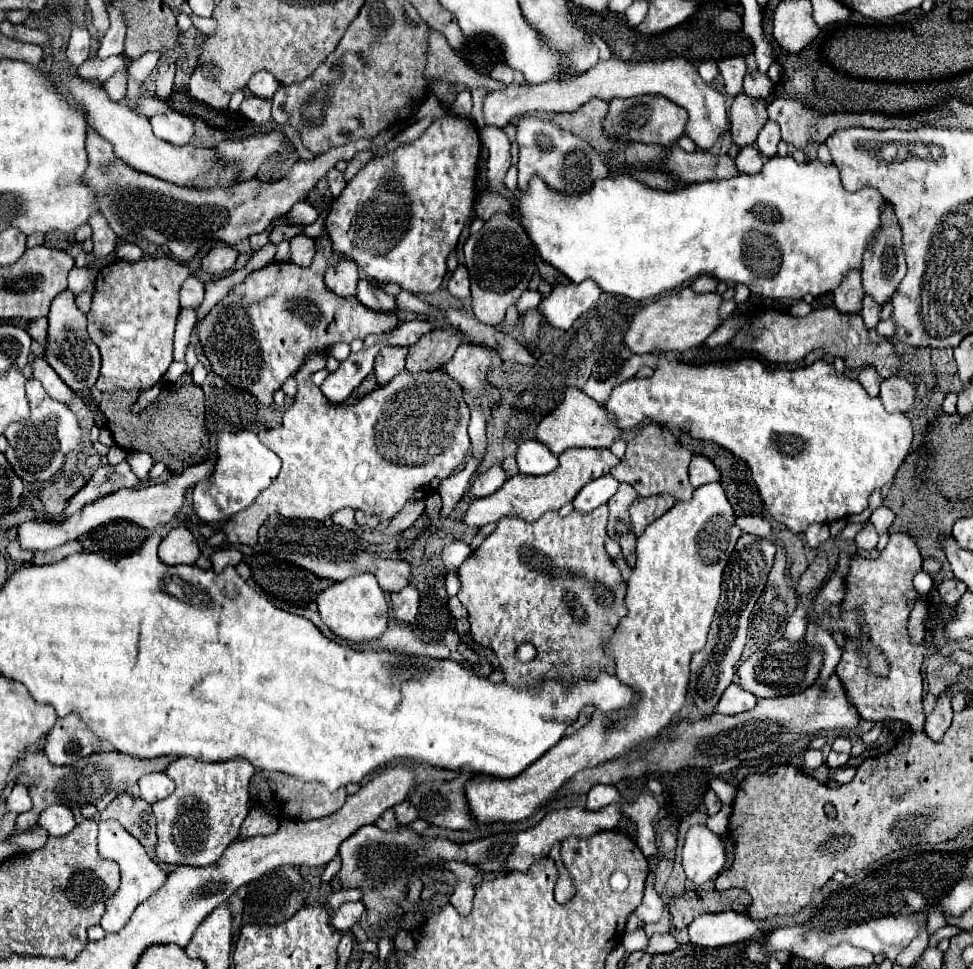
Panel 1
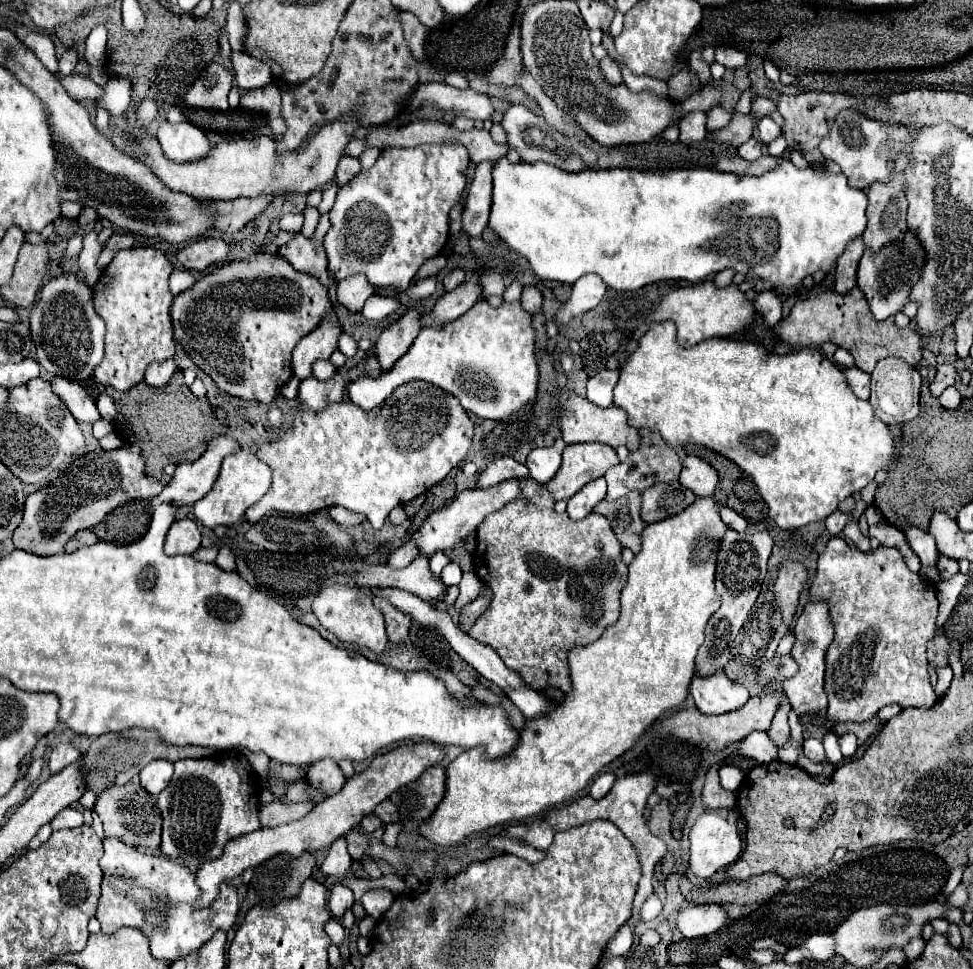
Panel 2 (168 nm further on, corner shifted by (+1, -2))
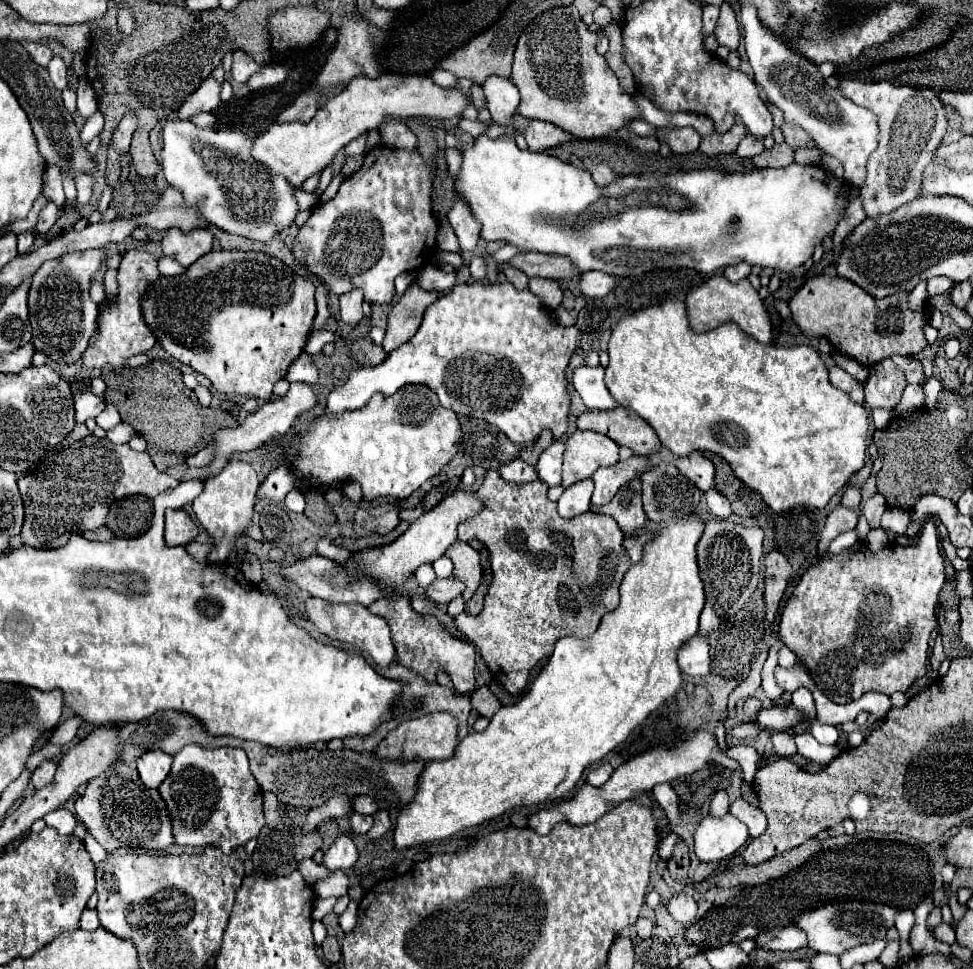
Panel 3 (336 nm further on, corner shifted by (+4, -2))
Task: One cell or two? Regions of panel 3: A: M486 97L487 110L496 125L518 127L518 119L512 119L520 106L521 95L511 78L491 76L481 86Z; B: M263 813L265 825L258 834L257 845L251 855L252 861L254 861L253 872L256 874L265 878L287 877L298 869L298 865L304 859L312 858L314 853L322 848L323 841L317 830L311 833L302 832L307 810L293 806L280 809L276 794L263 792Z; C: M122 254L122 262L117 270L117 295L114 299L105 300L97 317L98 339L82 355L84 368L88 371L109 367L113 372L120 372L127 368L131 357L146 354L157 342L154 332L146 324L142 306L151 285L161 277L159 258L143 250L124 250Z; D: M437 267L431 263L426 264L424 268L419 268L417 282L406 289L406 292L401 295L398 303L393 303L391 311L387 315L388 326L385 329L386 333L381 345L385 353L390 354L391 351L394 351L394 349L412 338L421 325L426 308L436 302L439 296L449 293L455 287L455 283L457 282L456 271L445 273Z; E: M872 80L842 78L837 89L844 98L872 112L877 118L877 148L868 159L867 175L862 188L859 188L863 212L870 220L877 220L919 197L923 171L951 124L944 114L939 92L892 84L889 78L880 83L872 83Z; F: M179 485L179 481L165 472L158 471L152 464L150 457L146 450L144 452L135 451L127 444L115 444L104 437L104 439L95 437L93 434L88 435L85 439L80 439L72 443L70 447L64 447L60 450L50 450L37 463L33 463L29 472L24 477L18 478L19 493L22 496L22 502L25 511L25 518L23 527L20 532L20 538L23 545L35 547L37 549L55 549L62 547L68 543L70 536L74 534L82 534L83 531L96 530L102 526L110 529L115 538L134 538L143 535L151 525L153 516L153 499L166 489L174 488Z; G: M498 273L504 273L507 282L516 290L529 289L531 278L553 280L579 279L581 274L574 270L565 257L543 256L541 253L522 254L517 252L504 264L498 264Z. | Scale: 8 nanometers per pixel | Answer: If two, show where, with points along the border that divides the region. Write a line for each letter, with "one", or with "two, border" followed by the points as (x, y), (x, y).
A: one
B: one
C: one
D: two, border (415, 283), (426, 290), (433, 290), (439, 295)
E: one
F: two, border (152, 499), (142, 494), (128, 495), (115, 499), (110, 504), (106, 513), (105, 525)
G: two, border (504, 272), (504, 268), (510, 265), (530, 278)

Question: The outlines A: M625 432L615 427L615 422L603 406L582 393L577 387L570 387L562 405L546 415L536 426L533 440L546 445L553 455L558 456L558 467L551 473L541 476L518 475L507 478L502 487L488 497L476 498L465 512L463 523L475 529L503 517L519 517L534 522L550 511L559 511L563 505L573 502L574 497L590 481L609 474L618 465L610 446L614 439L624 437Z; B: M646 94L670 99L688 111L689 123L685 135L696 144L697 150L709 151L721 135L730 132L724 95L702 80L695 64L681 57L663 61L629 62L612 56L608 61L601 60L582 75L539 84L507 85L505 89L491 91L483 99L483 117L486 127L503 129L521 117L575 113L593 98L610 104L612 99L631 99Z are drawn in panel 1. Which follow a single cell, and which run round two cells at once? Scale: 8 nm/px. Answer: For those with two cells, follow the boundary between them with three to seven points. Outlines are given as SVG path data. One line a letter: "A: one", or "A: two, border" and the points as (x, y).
A: two, border (609, 448), (570, 447), (558, 456)
B: one

